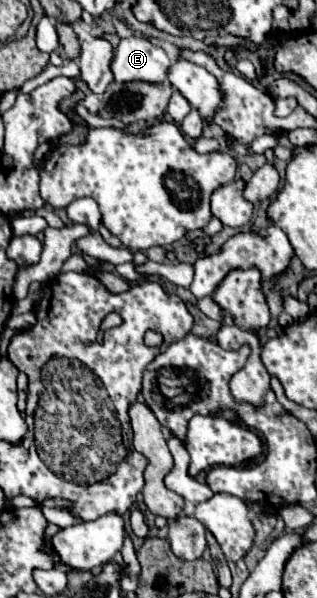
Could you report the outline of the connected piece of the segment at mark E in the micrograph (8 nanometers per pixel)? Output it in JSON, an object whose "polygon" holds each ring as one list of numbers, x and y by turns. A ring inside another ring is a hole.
{"polygon":[[130,36,120,40,114,60,112,60,112,72,116,82,150,82,150,84,162,84,168,80,170,70,170,58,168,54,154,44,150,38,144,36]]}

